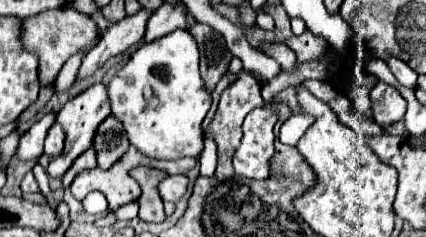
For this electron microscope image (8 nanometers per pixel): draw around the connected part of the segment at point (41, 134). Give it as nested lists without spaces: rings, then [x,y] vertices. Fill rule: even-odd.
[[[47,112],[41,120],[37,120],[27,134],[19,140],[19,148],[17,148],[17,156],[21,160],[37,160],[43,154],[43,140],[47,136],[47,130],[53,126],[57,114],[55,112]]]

